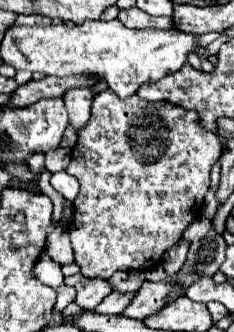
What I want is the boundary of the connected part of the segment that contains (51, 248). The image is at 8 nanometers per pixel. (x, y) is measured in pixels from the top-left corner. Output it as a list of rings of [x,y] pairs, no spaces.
[[[56,225],[54,229],[50,229],[44,251],[46,251],[58,265],[70,265],[70,263],[74,263],[74,251],[72,251],[72,245],[70,245],[68,229],[66,229],[64,225]]]

